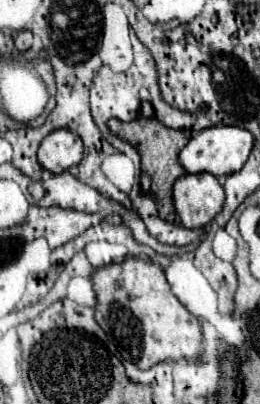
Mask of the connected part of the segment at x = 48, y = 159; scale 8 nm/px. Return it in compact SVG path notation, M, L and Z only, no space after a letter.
M54 131L44 137L38 149L38 163L50 173L62 173L82 159L82 139L72 131Z

